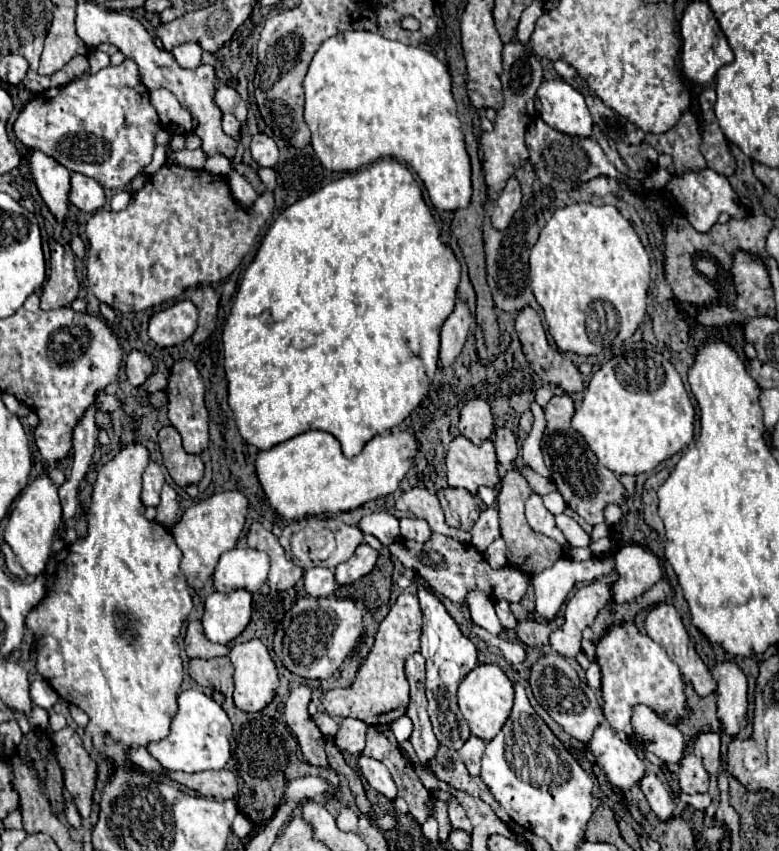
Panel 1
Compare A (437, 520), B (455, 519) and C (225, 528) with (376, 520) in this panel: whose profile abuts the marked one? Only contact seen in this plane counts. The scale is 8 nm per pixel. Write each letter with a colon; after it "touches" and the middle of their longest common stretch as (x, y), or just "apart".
A: touches (394, 515)
B: apart
C: apart

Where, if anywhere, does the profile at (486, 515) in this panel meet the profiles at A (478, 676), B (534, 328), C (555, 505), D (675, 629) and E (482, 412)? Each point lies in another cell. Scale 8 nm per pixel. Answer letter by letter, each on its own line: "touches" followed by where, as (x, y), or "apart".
A: apart
B: apart
C: apart
D: apart
E: apart

